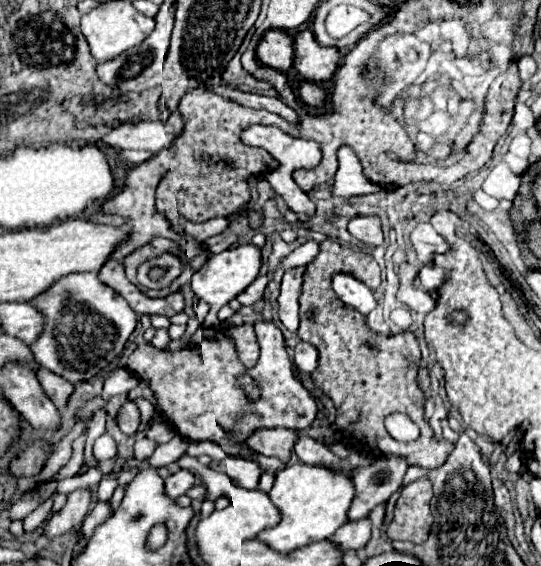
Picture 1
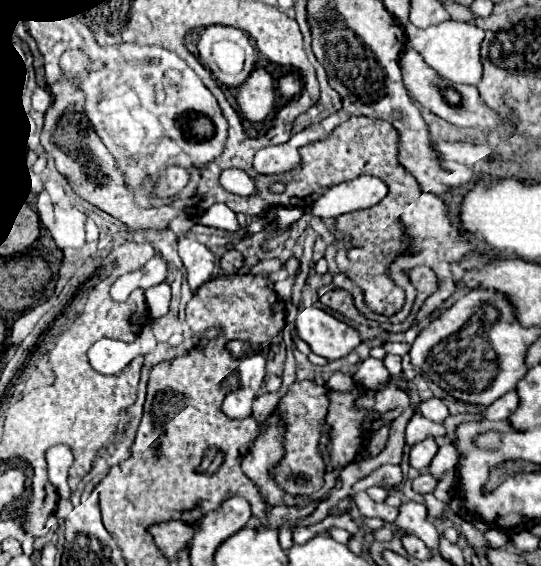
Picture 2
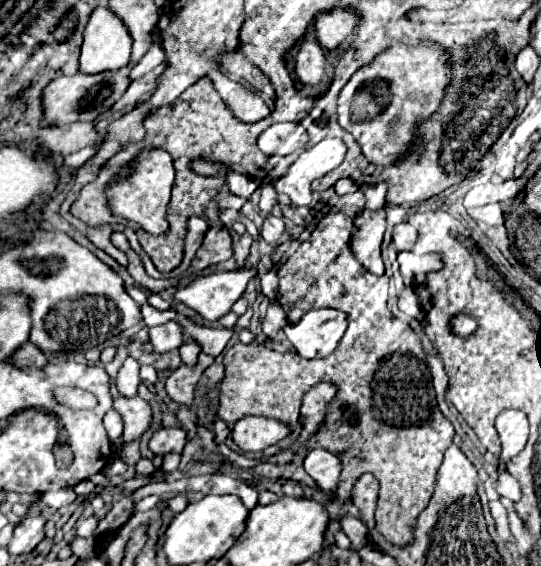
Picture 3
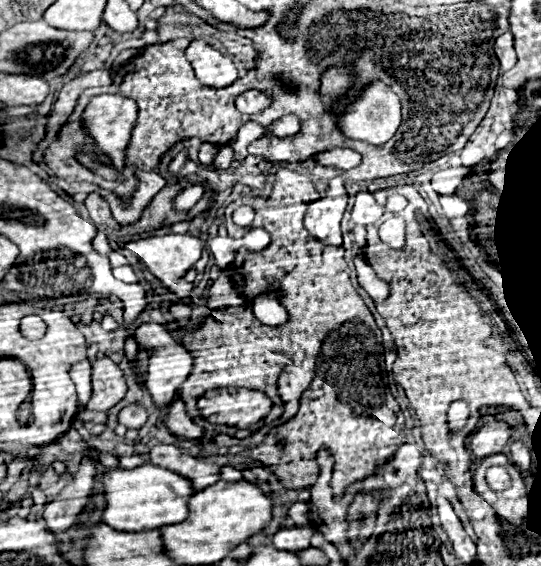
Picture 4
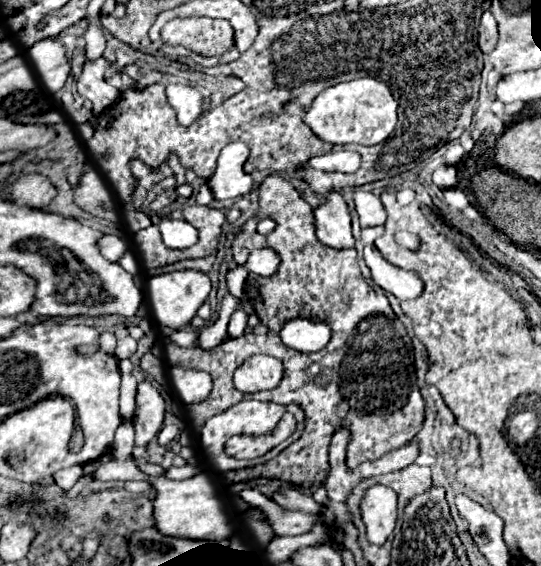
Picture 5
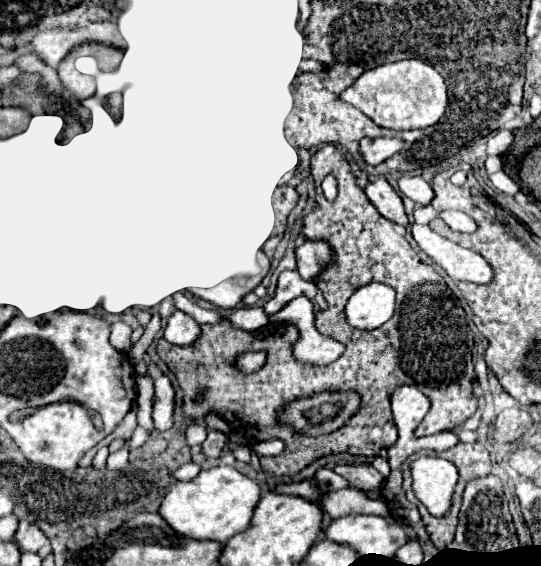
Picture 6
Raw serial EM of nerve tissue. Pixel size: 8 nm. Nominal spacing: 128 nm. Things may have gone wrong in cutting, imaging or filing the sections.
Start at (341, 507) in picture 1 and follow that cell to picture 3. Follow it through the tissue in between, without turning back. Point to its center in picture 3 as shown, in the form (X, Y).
(291, 532)

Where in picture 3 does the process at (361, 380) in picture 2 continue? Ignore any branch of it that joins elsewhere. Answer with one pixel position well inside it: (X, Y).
(169, 337)

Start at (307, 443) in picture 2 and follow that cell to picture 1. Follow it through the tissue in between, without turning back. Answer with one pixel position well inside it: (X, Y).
(248, 350)

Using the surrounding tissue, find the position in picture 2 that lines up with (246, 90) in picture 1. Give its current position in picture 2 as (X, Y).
(320, 125)

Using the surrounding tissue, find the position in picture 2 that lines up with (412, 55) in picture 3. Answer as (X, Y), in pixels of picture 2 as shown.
(154, 83)

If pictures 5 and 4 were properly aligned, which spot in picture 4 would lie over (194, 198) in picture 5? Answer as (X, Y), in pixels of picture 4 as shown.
(201, 165)

